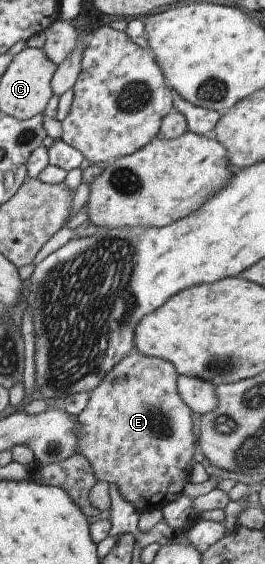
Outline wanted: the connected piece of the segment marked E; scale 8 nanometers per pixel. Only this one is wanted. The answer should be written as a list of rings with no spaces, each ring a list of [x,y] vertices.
[[[129,351],[89,393],[85,409],[76,417],[78,451],[85,457],[93,478],[115,485],[121,499],[133,506],[138,514],[161,510],[177,498],[188,483],[191,461],[195,453],[196,435],[189,407],[177,394],[178,374],[173,365],[160,358],[151,358]]]

